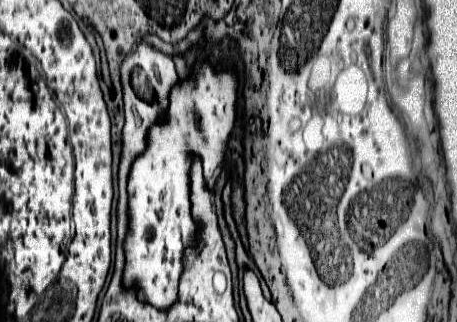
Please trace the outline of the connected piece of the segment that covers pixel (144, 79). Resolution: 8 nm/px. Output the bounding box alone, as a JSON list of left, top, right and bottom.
[118,38,178,174]

